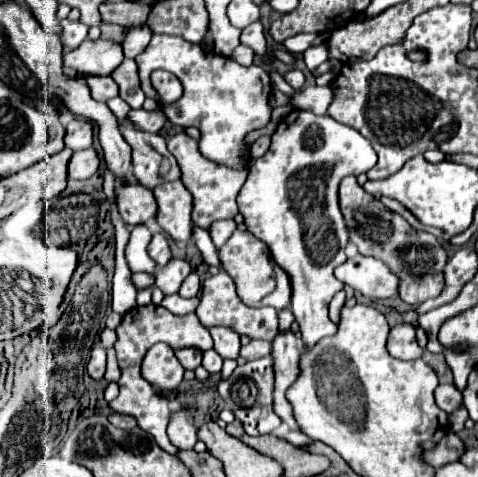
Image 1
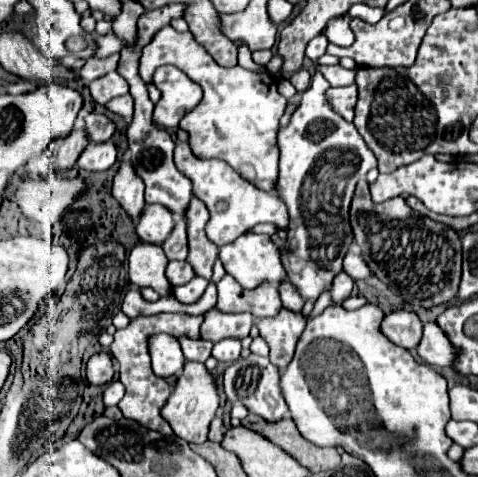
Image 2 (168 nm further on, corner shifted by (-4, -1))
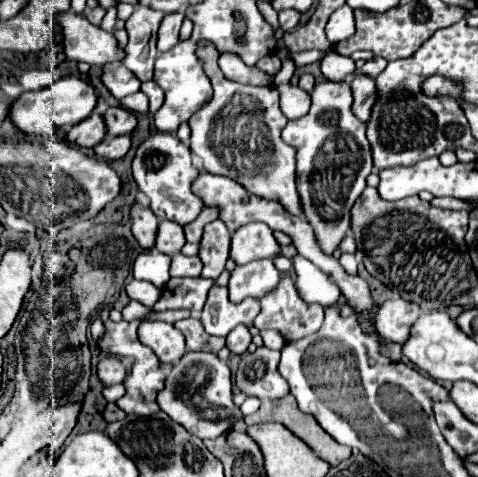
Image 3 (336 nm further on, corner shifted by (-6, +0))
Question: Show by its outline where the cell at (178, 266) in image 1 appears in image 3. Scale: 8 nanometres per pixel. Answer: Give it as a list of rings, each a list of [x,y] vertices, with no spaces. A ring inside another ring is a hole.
[[[176,253],[170,265],[170,277],[198,277],[202,271],[202,261],[198,257],[186,257]]]

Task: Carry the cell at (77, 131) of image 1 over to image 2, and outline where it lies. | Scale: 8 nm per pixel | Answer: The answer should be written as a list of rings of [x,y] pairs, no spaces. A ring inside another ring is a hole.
[[[88,114],[84,122],[92,142],[106,142],[116,132],[116,124],[106,114]]]

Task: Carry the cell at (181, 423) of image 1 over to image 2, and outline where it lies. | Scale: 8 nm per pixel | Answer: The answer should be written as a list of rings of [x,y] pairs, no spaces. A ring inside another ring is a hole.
[[[188,360],[184,364],[184,372],[178,376],[174,390],[162,408],[162,416],[168,420],[176,436],[184,438],[190,444],[204,444],[208,440],[208,426],[216,416],[216,408],[218,408],[218,388],[214,384],[214,376],[206,370],[204,364]]]

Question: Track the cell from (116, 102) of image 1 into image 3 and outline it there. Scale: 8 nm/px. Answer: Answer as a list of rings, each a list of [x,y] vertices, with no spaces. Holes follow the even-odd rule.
[[[142,91],[126,95],[124,99],[120,99],[120,105],[134,113],[148,113],[148,97]]]

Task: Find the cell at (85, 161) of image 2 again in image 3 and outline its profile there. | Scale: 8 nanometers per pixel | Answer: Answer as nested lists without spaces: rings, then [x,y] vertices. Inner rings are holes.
[[[120,135],[120,137],[104,137],[94,147],[94,153],[100,159],[114,161],[114,159],[122,159],[128,149],[130,149],[130,135]]]

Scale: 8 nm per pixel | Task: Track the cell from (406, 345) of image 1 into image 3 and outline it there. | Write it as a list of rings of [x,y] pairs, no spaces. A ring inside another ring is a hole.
[[[402,298],[386,301],[378,309],[376,329],[384,339],[402,345],[406,343],[418,315],[420,315],[420,307],[416,303],[404,301]]]

